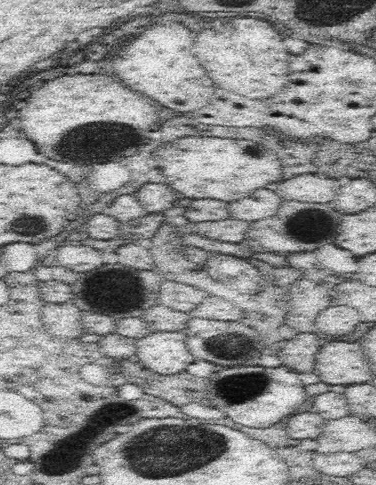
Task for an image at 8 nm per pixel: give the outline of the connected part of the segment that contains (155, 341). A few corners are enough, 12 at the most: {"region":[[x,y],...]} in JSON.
{"region":[[182,332],[137,340],[144,366],[175,375],[198,369]]}

